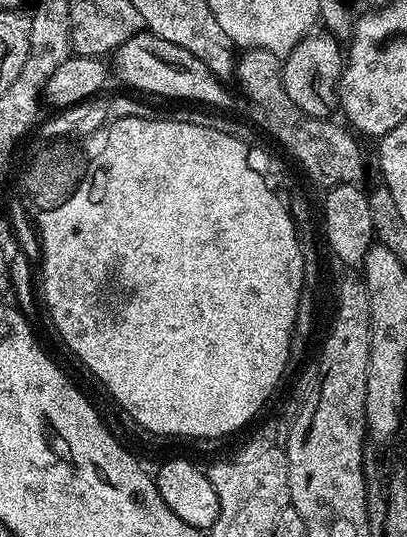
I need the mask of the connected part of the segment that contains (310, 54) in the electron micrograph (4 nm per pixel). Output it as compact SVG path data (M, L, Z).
M326 30L312 31L310 36L297 46L283 60L283 89L285 94L307 116L326 120L337 108L337 85L343 74L345 52L340 41Z

